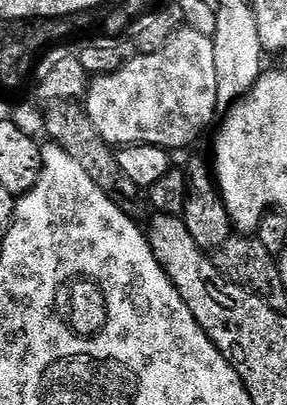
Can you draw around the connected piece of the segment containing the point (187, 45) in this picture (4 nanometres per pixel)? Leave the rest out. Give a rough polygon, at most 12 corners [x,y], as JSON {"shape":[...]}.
{"shape":[[188,27],[92,78],[108,145],[191,144],[219,113],[213,38]]}

